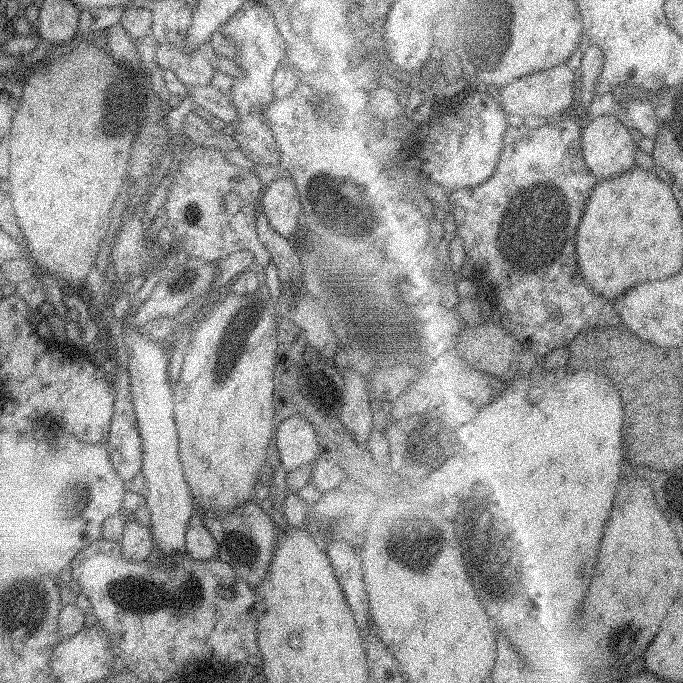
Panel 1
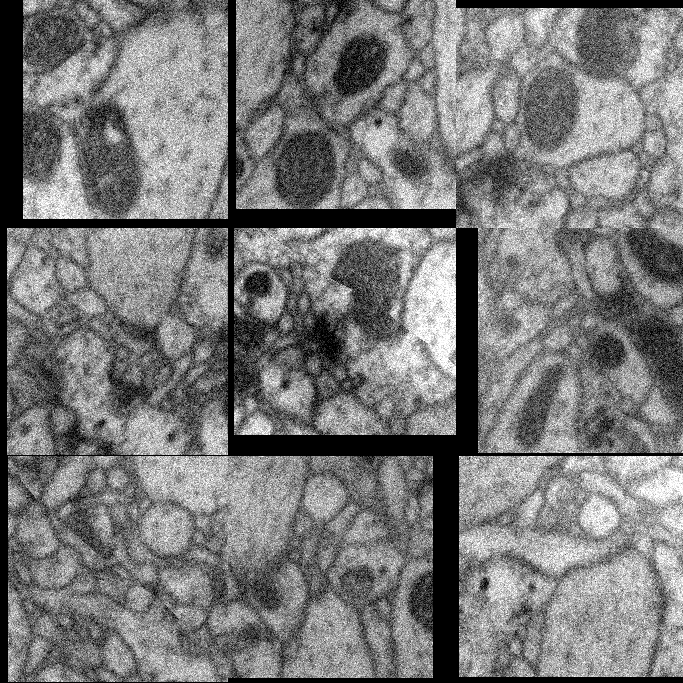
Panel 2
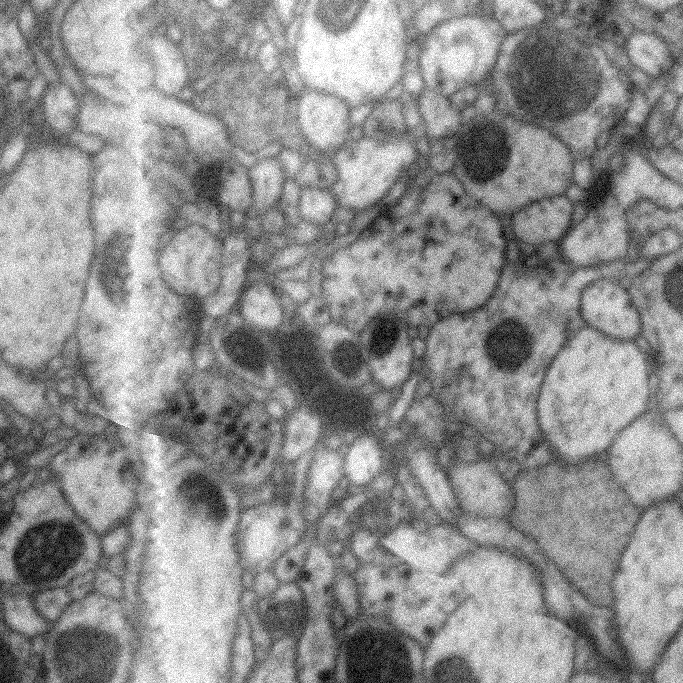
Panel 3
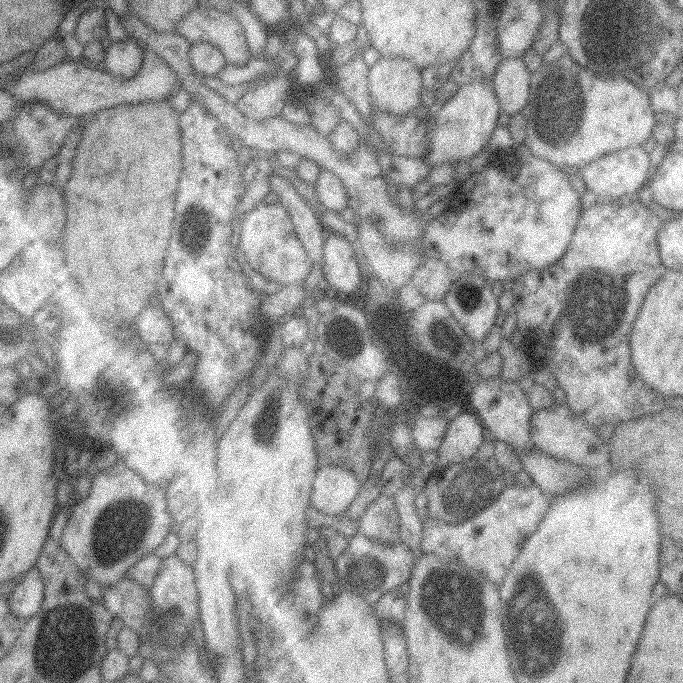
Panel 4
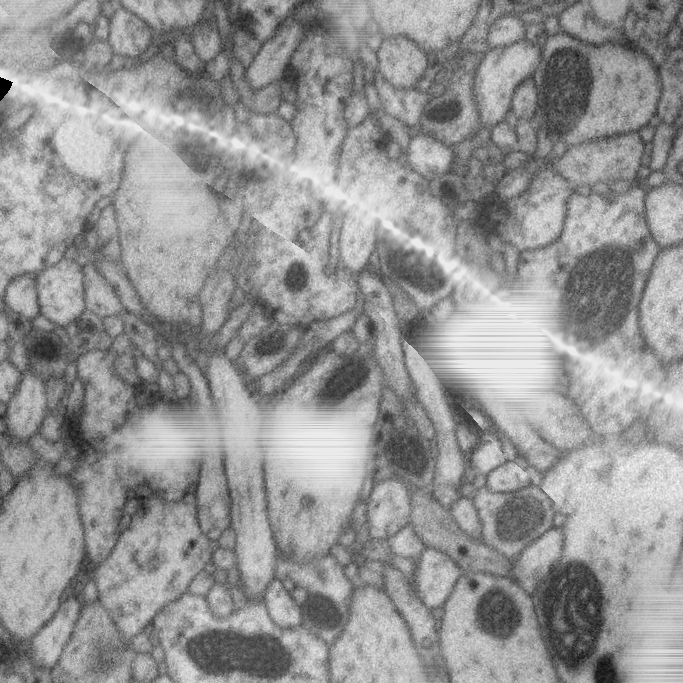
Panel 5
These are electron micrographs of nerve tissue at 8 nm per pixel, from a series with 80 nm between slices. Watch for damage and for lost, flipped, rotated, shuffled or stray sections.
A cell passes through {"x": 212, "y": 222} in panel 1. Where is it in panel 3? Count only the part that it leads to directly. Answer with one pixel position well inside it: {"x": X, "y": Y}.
{"x": 191, "y": 262}

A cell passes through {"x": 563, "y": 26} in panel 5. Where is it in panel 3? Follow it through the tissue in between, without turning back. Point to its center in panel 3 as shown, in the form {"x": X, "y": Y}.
{"x": 551, "y": 77}

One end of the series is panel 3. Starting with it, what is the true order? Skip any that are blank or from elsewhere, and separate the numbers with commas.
3, 4, 2, 1, 5

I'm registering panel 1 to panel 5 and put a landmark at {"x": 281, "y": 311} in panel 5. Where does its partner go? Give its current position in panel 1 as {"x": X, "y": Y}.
{"x": 178, "y": 250}

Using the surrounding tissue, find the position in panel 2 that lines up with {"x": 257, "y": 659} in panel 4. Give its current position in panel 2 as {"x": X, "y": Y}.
{"x": 241, "y": 656}

